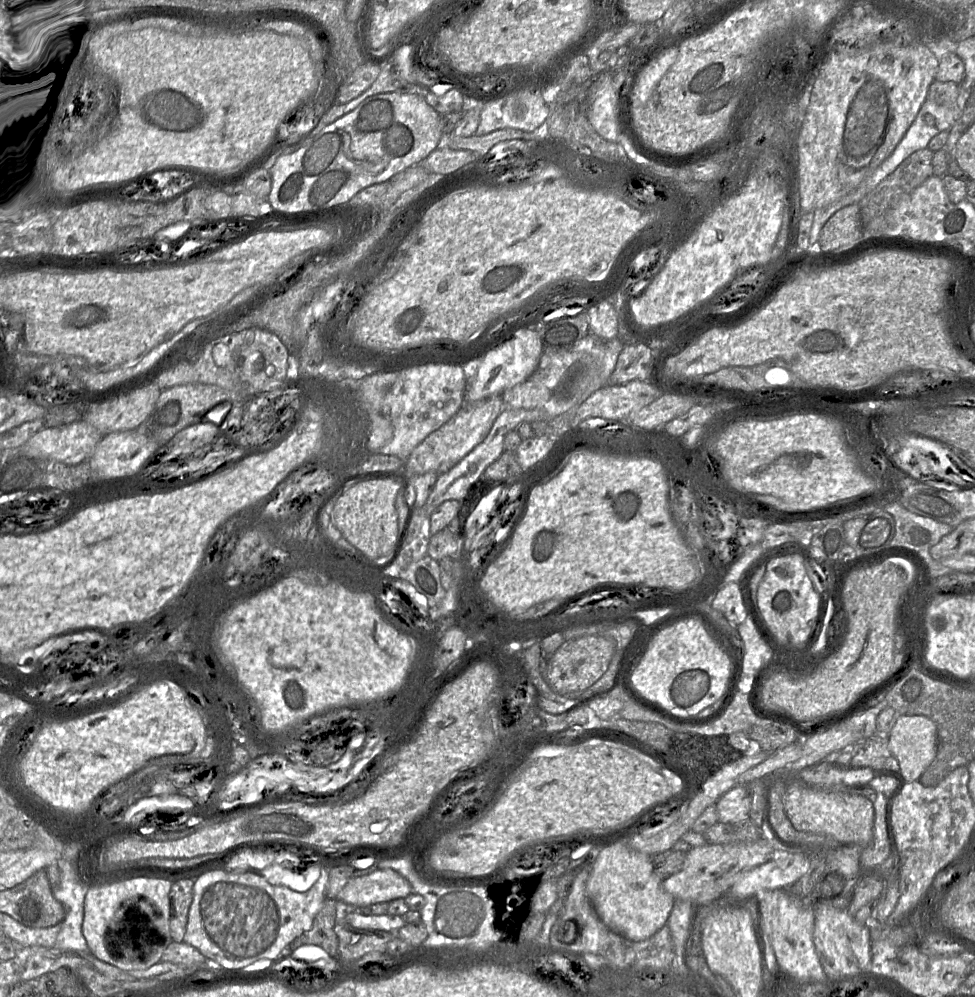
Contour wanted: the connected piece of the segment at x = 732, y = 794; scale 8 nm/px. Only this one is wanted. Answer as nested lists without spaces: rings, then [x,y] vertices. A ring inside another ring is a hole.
[[[738,785],[717,802],[718,822],[736,823],[749,818],[750,786]]]

